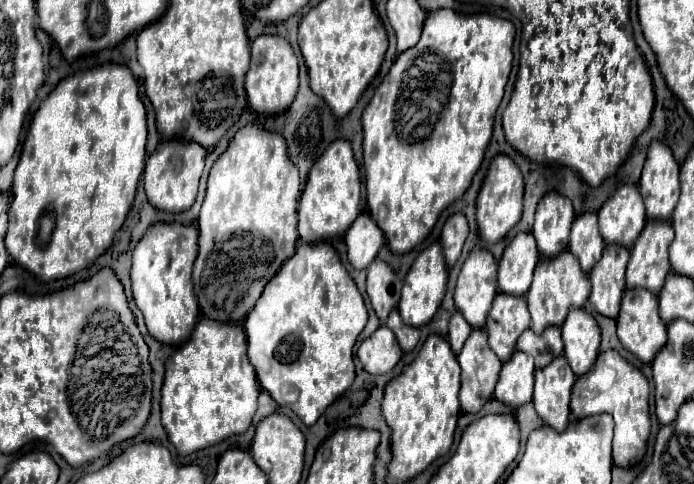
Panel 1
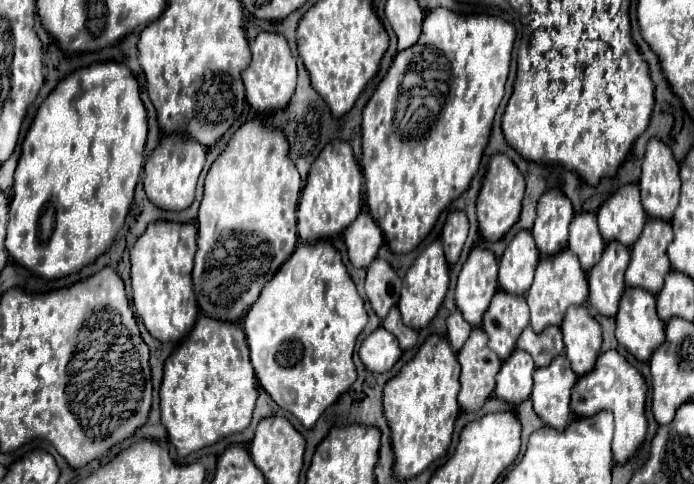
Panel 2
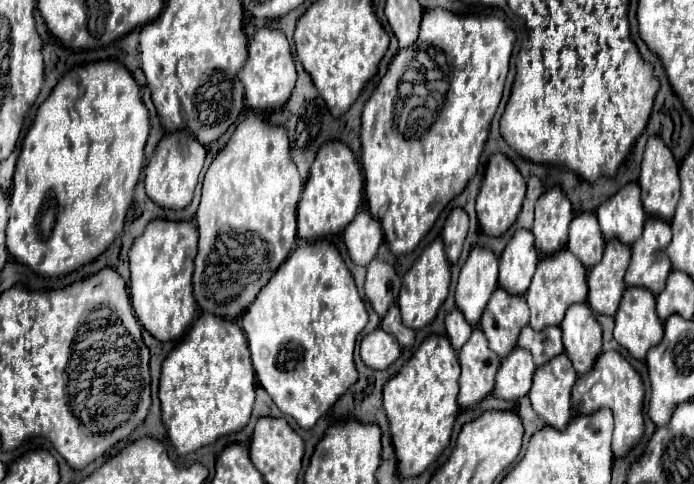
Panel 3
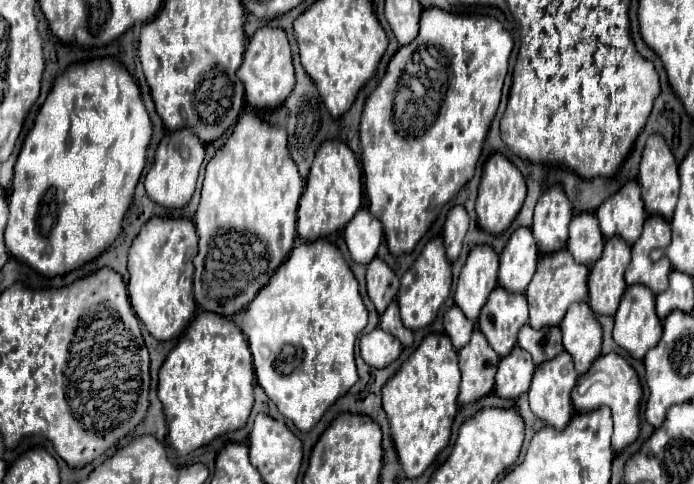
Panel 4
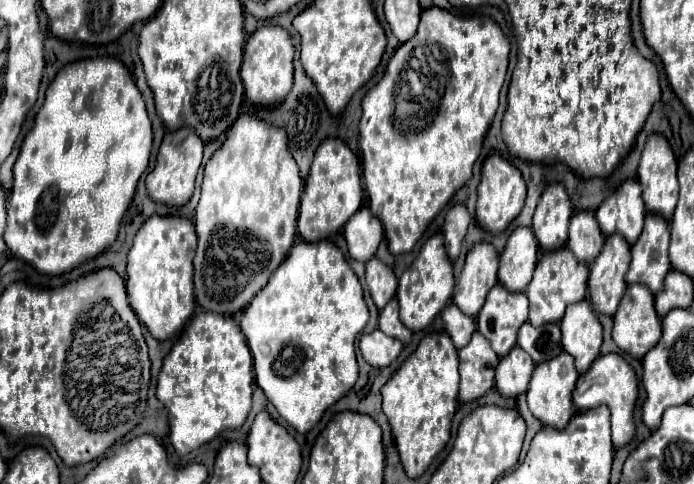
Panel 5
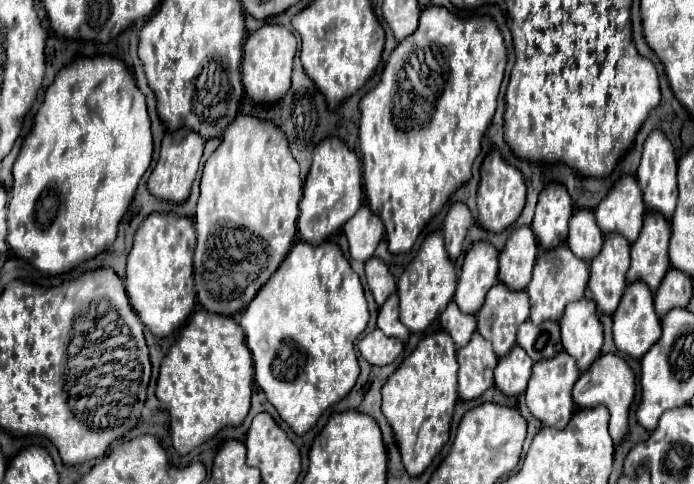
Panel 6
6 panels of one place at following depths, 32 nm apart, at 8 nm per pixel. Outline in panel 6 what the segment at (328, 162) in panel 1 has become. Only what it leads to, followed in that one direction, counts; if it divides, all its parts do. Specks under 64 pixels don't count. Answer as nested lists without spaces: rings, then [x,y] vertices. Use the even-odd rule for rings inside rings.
[[[324,138],[320,144],[316,144],[316,152],[312,152],[312,166],[304,182],[298,216],[300,238],[310,244],[324,242],[356,214],[356,210],[362,206],[362,198],[362,164],[358,156],[340,138]]]

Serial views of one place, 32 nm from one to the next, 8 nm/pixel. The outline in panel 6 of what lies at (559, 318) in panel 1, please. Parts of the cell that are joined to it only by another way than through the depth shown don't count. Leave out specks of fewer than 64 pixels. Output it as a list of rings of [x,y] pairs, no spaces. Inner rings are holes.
[[[560,244],[552,250],[544,250],[538,260],[536,260],[536,268],[528,286],[528,296],[530,296],[530,320],[532,324],[542,324],[544,320],[560,320],[564,306],[572,300],[580,300],[582,296],[586,296],[586,286],[588,286],[588,276],[590,276],[590,268],[588,262],[576,258],[572,254],[572,250],[568,248],[568,244]]]

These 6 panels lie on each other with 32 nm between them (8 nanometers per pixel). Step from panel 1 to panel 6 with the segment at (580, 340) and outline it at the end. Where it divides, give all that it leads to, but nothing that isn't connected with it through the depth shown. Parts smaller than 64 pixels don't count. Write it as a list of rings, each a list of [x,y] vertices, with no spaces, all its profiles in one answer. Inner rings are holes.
[[[590,298],[574,300],[566,306],[562,318],[562,346],[584,372],[598,356],[604,344],[604,328],[596,304]]]

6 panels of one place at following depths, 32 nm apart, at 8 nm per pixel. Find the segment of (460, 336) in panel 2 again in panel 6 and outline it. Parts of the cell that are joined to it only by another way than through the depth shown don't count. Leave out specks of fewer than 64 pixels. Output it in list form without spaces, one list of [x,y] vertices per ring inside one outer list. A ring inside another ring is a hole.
[[[454,300],[440,314],[440,324],[452,336],[452,340],[456,342],[458,348],[462,348],[464,344],[468,344],[470,336],[476,332],[476,316],[462,314]]]

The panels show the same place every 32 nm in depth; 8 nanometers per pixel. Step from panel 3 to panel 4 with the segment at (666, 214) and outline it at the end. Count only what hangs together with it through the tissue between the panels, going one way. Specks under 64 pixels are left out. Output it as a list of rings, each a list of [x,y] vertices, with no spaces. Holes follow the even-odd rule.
[[[660,134],[648,136],[646,148],[640,160],[638,184],[642,188],[642,200],[648,214],[672,220],[672,212],[678,200],[678,164]]]

